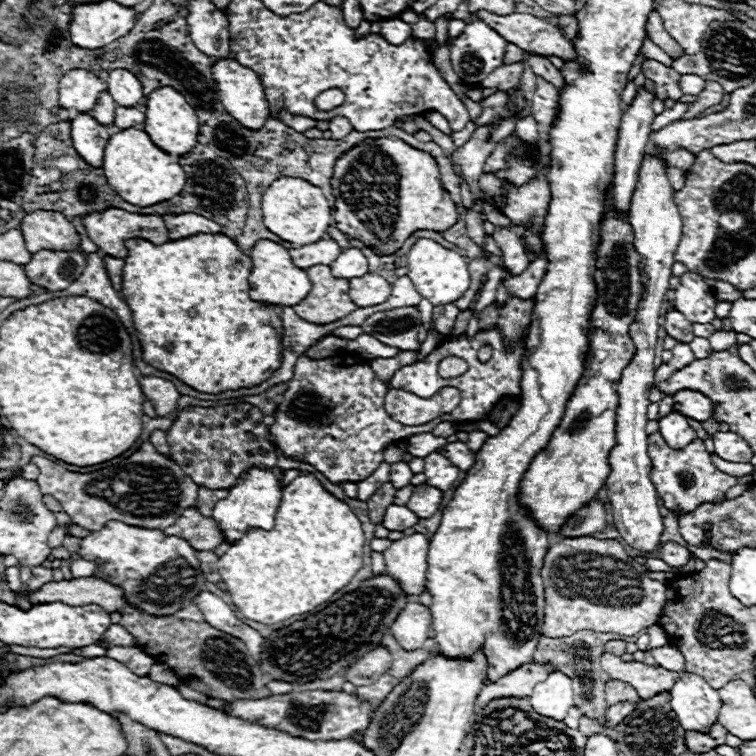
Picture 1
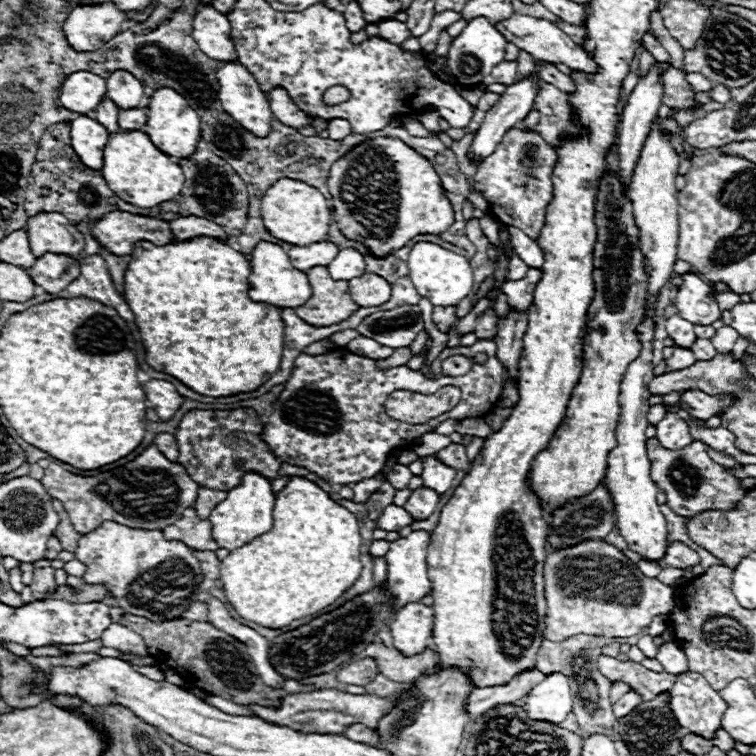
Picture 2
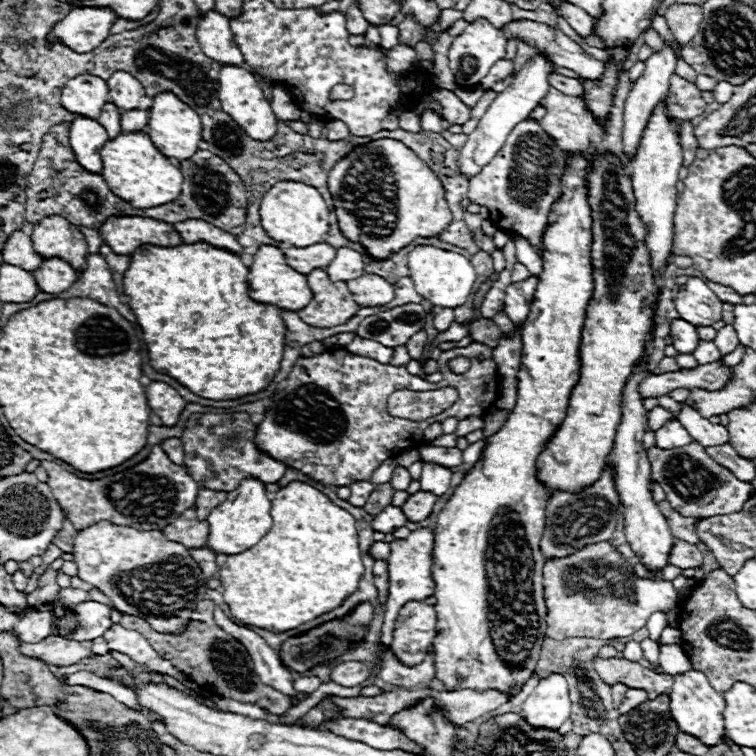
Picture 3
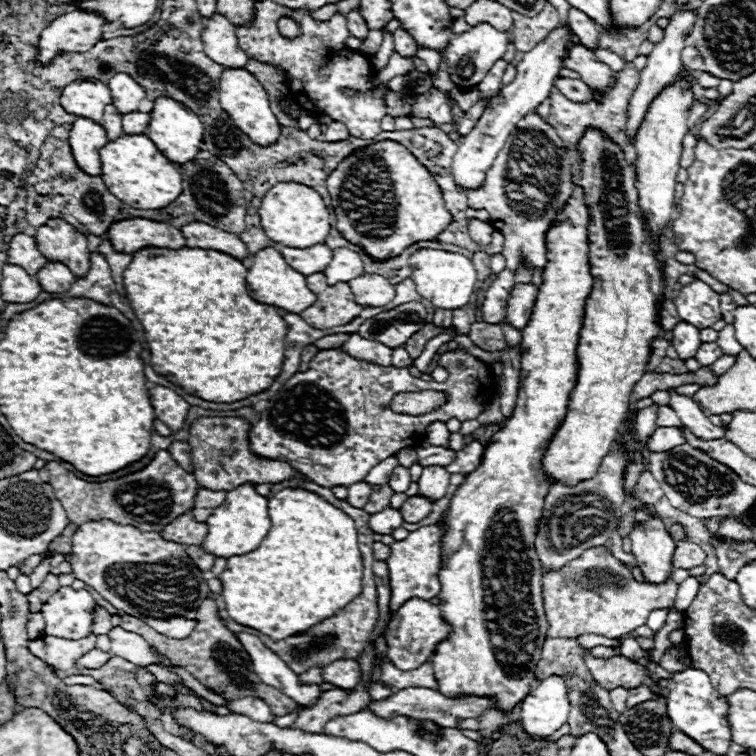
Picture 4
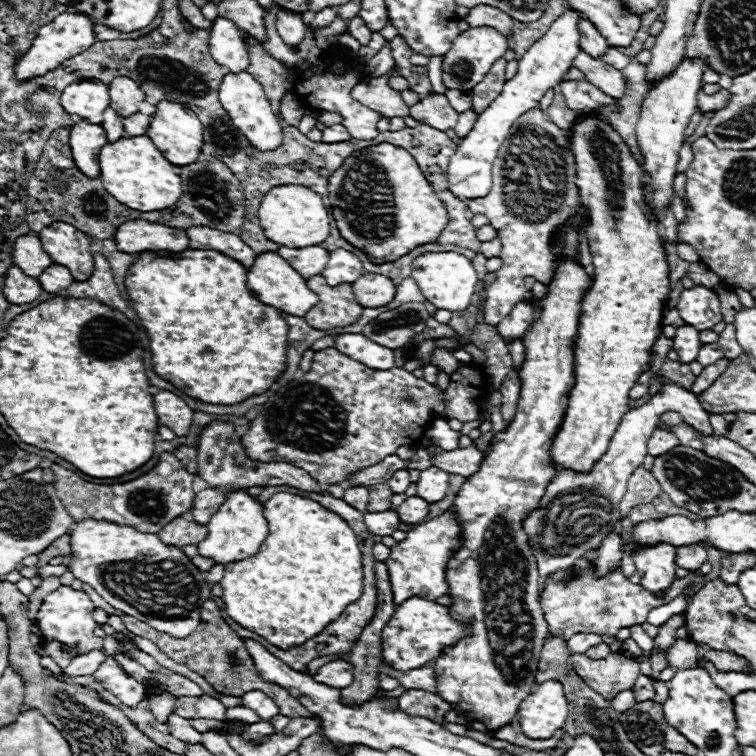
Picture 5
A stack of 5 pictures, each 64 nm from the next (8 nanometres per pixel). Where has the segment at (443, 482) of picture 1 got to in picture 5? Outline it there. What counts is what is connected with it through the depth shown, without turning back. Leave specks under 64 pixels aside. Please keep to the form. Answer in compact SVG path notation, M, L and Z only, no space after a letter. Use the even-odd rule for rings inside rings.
M430 466L428 470L420 472L420 480L416 482L418 486L418 496L424 498L426 502L438 502L446 496L448 488L448 474L436 466Z

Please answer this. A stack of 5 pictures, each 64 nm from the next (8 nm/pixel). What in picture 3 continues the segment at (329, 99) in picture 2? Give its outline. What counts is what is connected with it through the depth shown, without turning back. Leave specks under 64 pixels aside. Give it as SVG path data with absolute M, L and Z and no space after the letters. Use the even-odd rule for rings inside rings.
M345 84L336 85L330 92L330 98L333 100L342 99L348 100L354 96L354 91L352 87Z

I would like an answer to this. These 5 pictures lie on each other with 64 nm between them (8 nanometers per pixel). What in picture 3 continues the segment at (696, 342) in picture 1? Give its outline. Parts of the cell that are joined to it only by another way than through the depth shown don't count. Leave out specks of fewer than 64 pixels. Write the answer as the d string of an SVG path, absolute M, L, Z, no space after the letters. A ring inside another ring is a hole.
M700 340L698 348L694 350L694 358L698 360L698 364L706 364L706 362L718 362L720 360L720 350L716 348L714 342L710 340Z

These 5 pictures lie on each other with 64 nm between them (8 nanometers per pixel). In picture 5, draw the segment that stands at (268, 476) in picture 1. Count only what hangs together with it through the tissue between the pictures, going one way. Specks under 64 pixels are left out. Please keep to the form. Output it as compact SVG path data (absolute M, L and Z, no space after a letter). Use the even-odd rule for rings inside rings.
M246 492L230 494L218 508L218 512L212 514L206 526L208 536L198 544L198 554L202 554L204 558L214 558L214 564L228 564L254 556L268 536L268 522L262 516L262 504Z

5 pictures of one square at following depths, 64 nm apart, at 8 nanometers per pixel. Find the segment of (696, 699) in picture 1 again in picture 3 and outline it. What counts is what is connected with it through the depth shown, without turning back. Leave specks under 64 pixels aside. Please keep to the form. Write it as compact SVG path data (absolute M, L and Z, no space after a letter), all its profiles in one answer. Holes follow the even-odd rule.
M688 670L684 674L676 674L672 692L668 696L670 696L670 714L682 732L698 738L700 742L706 742L706 746L722 744L722 740L726 738L724 716L722 716L726 702L722 698L722 694L710 686L706 674L702 674L698 670Z

